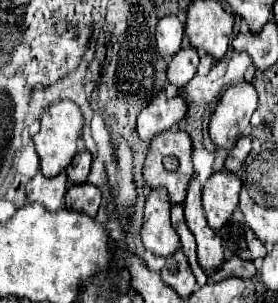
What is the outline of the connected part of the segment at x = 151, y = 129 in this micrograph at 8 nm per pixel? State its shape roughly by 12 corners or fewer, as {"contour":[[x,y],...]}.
{"contour":[[164,89],[138,113],[140,139],[174,129],[186,101]]}

